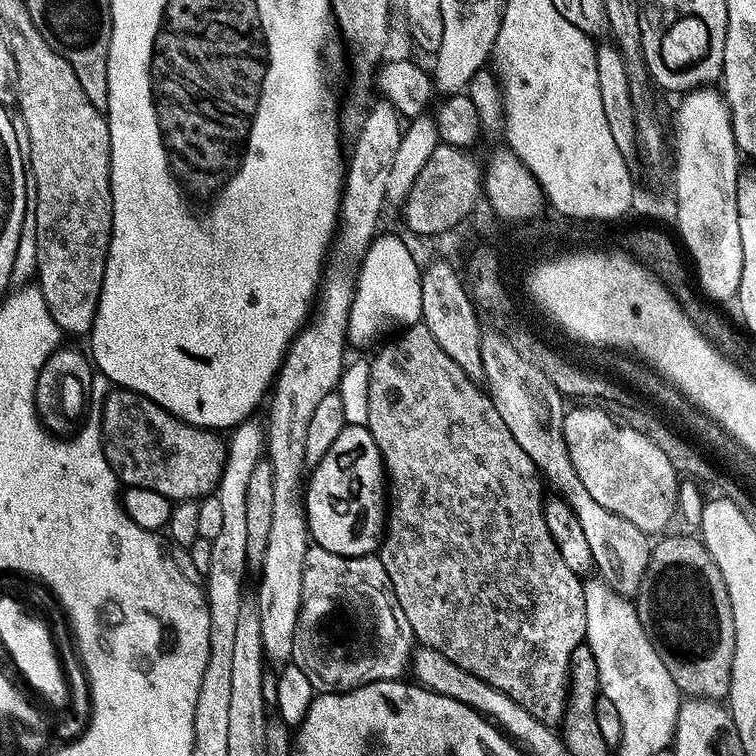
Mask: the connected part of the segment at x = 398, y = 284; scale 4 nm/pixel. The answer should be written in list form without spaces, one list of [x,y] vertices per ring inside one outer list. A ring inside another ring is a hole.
[[[377,235],[355,273],[355,292],[349,308],[347,343],[368,344],[391,328],[411,326],[422,320],[421,269],[399,235]],[[400,324],[400,325],[399,325]]]

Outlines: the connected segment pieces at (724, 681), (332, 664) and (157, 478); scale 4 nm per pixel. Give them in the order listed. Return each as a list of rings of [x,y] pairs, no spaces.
[[[668,535],[653,543],[642,586],[634,597],[636,613],[681,693],[720,702],[730,690],[736,645],[730,594],[722,570],[710,558],[703,539]]]
[[[313,543],[305,554],[302,565],[302,598],[301,609],[298,610],[297,628],[293,636],[293,652],[291,659],[300,667],[302,674],[310,678],[313,689],[322,692],[349,692],[352,688],[360,688],[364,684],[373,684],[379,680],[398,680],[409,671],[410,661],[414,651],[414,637],[410,630],[410,622],[406,622],[406,614],[402,614],[402,606],[398,606],[398,598],[394,594],[394,586],[390,582],[390,574],[386,574],[386,566],[382,566],[379,555],[343,556],[334,554],[322,546]]]
[[[119,386],[111,390],[113,392],[105,398],[104,405],[100,408],[98,419],[100,431],[104,434],[106,462],[110,462],[117,481],[130,488],[154,490],[173,502],[199,501],[205,496],[213,495],[224,469],[225,441],[219,440],[216,437],[219,435],[215,431],[195,428],[193,424],[187,424],[186,421],[178,419],[174,414],[170,414],[170,410],[158,406],[158,402],[142,394]]]

